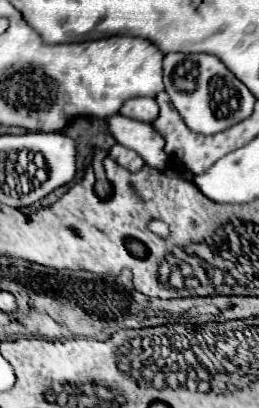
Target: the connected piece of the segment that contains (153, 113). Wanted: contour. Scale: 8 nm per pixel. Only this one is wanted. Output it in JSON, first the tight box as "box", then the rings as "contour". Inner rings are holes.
{"box":[119,98,159,122],"contour":[[[131,98],[123,104],[119,114],[139,122],[153,122],[159,114],[159,106],[153,98]]]}

